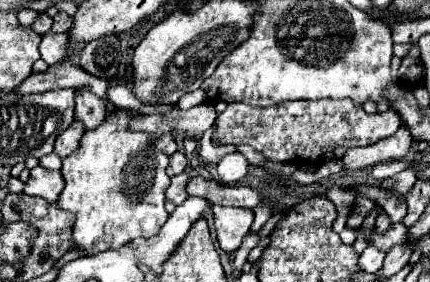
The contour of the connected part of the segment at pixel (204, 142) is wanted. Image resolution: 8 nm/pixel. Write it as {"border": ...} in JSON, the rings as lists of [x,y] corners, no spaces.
{"border":[[[214,123],[210,129],[204,133],[201,139],[199,155],[203,162],[217,164],[226,154],[234,152],[237,149],[234,145],[213,146],[211,143],[211,137],[215,127],[216,123]]]}

